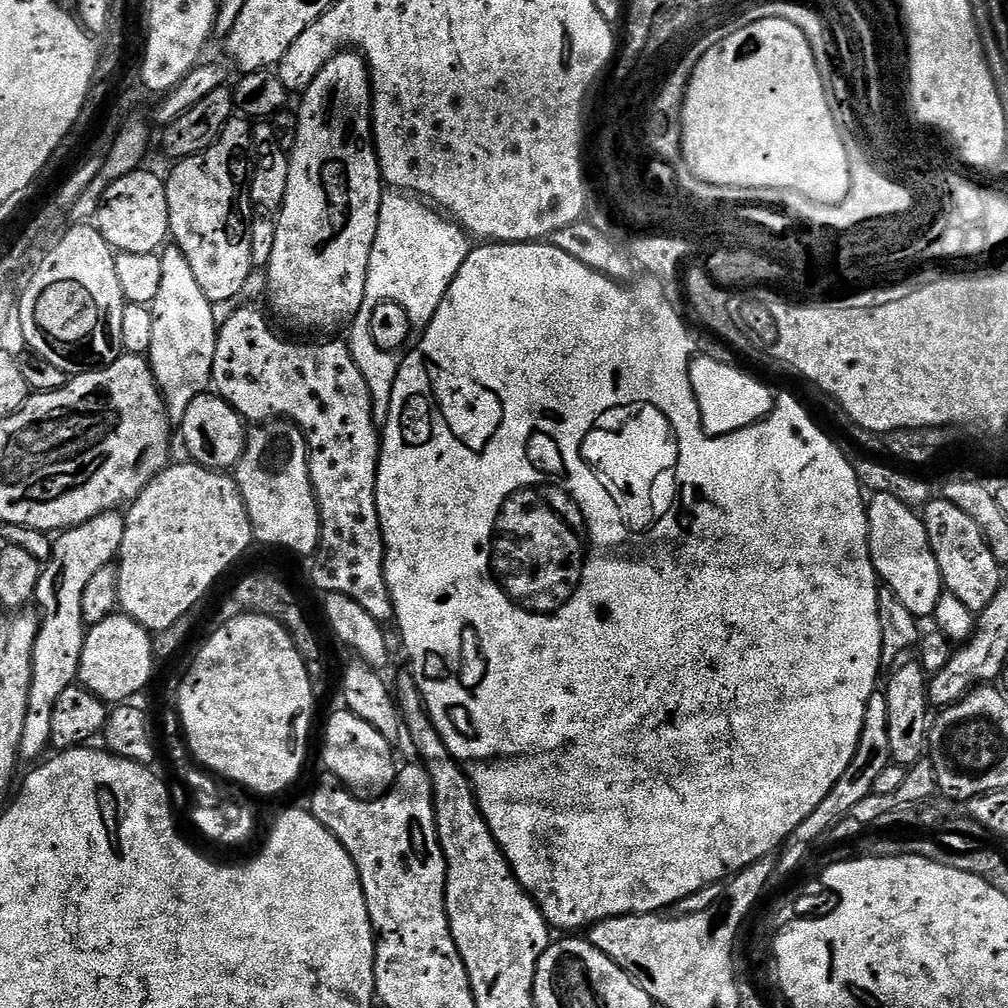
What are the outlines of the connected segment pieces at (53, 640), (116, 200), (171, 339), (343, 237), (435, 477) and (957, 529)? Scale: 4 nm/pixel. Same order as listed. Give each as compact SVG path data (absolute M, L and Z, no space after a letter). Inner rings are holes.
M119 511L103 512L78 526L63 529L55 537L52 556L40 569L34 597L34 604L40 607L40 612L32 651L32 681L26 702L26 722L22 722L21 761L39 761L45 755L43 752L49 751L54 702L58 702L62 690L77 683L80 675L80 659L86 635L82 618L82 590L86 590L90 578L94 578L98 570L109 567L119 557L123 537L124 516Z
M144 171L131 172L108 185L100 211L94 217L102 238L117 253L150 254L163 249L170 236L166 183L154 173Z
M168 246L159 253L162 262L162 283L158 285L158 298L150 306L154 318L154 342L150 342L150 350L146 357L164 402L168 406L168 415L179 422L186 414L186 406L194 402L203 392L209 391L214 366L214 350L218 326L214 322L213 304L202 294L198 281L194 278L194 270L190 270L190 262L186 262L186 254L175 246Z
M345 50L339 52L334 58L330 58L330 62L326 62L326 66L322 66L322 70L318 74L318 78L314 78L314 82L310 82L308 89L302 94L304 100L298 107L298 115L300 121L298 122L298 142L294 146L294 150L290 154L290 182L286 182L286 198L284 204L278 209L278 219L276 220L276 233L274 234L274 254L270 254L270 262L267 266L268 274L268 290L266 293L266 300L272 303L272 308L285 320L288 324L293 324L296 328L301 328L304 332L332 332L328 334L336 334L336 331L347 329L351 325L352 320L358 314L358 310L362 310L362 302L366 294L366 278L368 277L368 267L370 266L370 250L374 246L374 238L378 234L378 214L382 206L382 198L386 191L385 185L382 183L380 175L380 159L376 157L376 145L372 134L372 77L368 75L368 62L355 50Z
M484 242L473 247L466 262L462 262L462 270L458 270L454 282L450 282L450 290L446 290L442 306L438 306L428 327L419 333L420 341L418 336L407 349L408 357L405 355L401 359L398 378L394 382L394 398L390 398L388 417L382 425L380 465L376 471L376 505L384 535L384 577L392 599L394 624L400 627L400 640L408 651L407 667L422 694L432 725L438 730L442 742L446 742L446 750L450 750L453 758L466 766L476 801L486 818L486 826L490 826L490 834L494 834L520 885L529 892L553 929L565 928L568 931L565 933L572 934L575 928L587 930L611 916L656 914L671 909L673 904L686 898L686 894L694 894L694 890L702 890L702 886L727 881L746 866L758 862L758 858L773 855L788 836L794 834L794 830L798 830L798 826L802 826L802 822L806 822L814 810L818 810L818 802L822 802L822 798L834 790L834 782L838 782L846 766L850 766L850 758L854 758L858 738L862 734L866 702L870 702L878 688L876 679L880 676L884 655L878 614L881 585L868 545L866 496L863 496L865 493L860 479L854 474L851 459L847 455L844 457L843 450L812 421L811 414L794 397L781 394L775 397L775 407L769 413L768 424L760 424L760 428L748 426L748 432L728 436L728 440L704 440L704 436L700 436L700 428L696 428L696 404L692 404L692 388L688 388L694 359L692 336L683 318L676 313L675 306L668 301L669 293L651 278L637 279L629 284L611 280L603 272L566 254L564 248L548 243L552 242ZM572 434L580 446L576 448L576 452L580 452L580 464L584 464L586 454L588 462L596 468L596 472L588 472L588 476L598 478L604 474L604 492L596 492L596 480L578 482L576 488L566 476L564 458L570 456L570 448L566 450L566 446L570 446L568 438Z
M934 498L925 504L922 519L930 538L930 550L934 550L934 558L938 562L944 592L954 595L972 613L986 610L1002 586L1002 566L994 558L982 530L978 530L978 522L974 522L974 518L968 517L963 510L958 510L954 502L943 498Z

